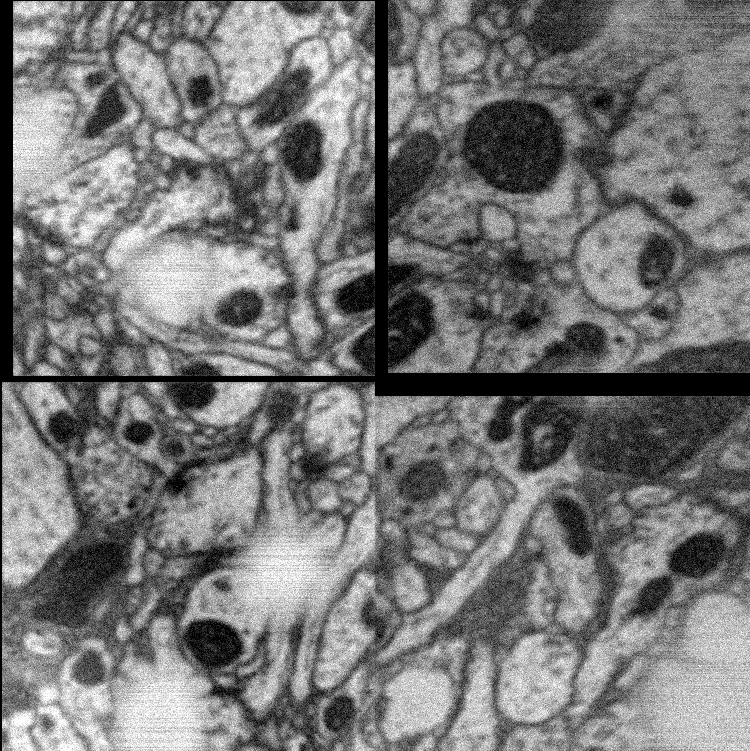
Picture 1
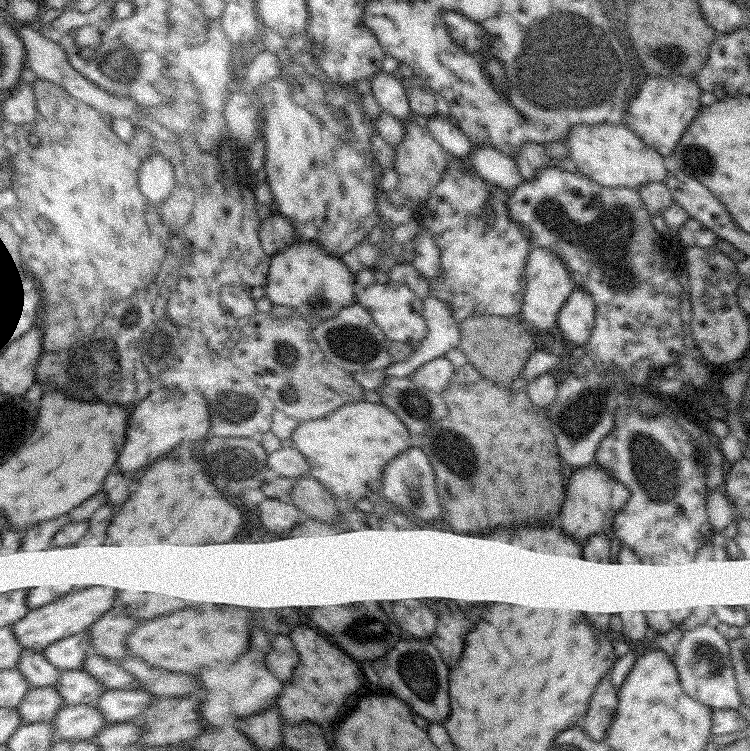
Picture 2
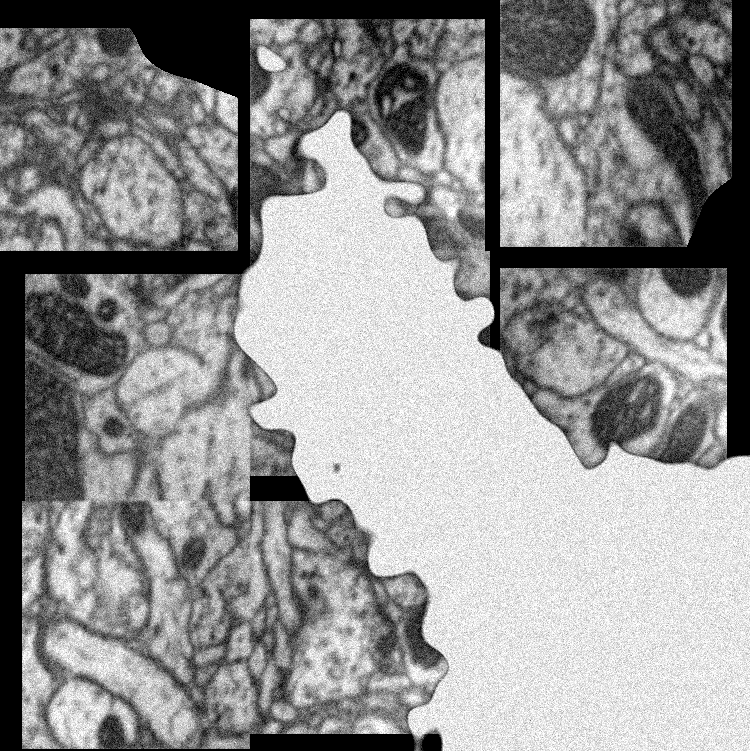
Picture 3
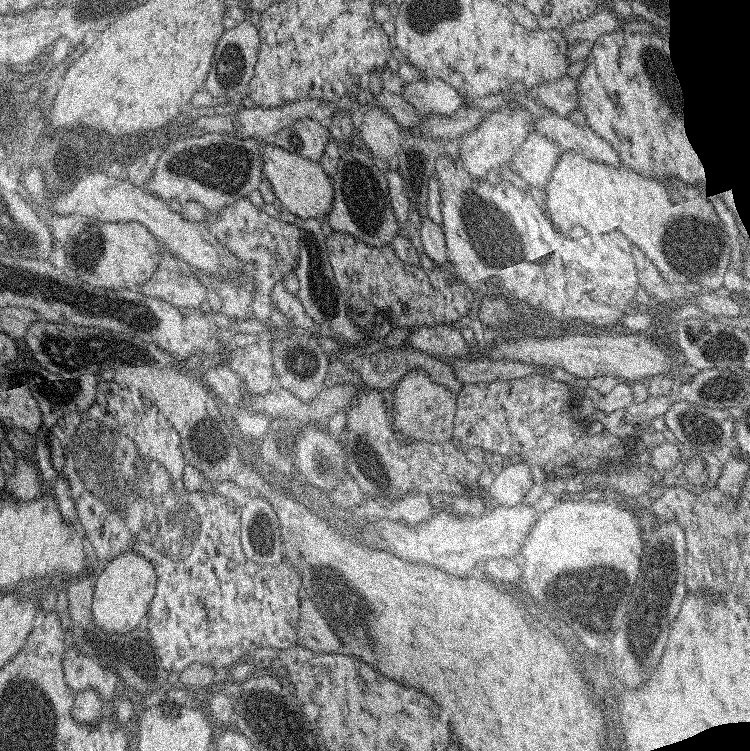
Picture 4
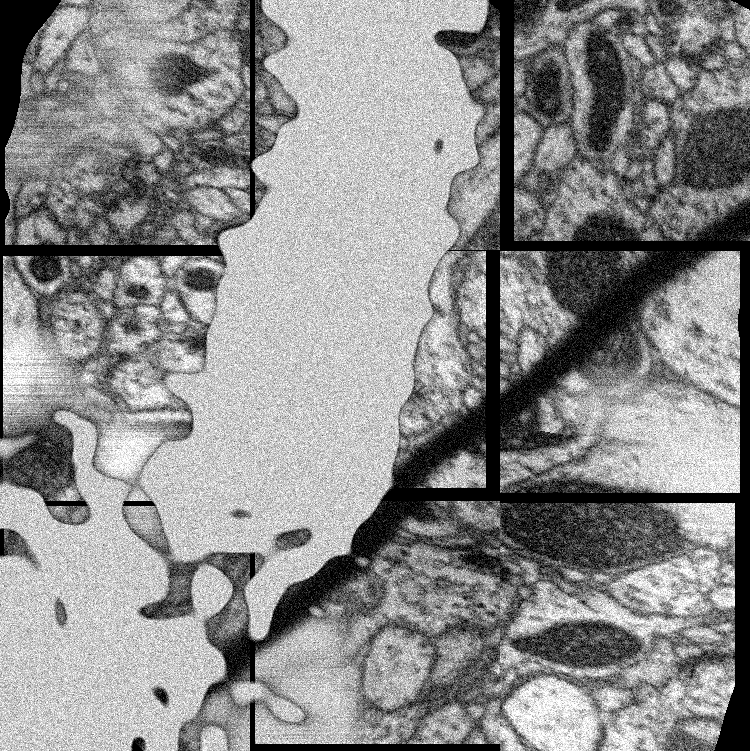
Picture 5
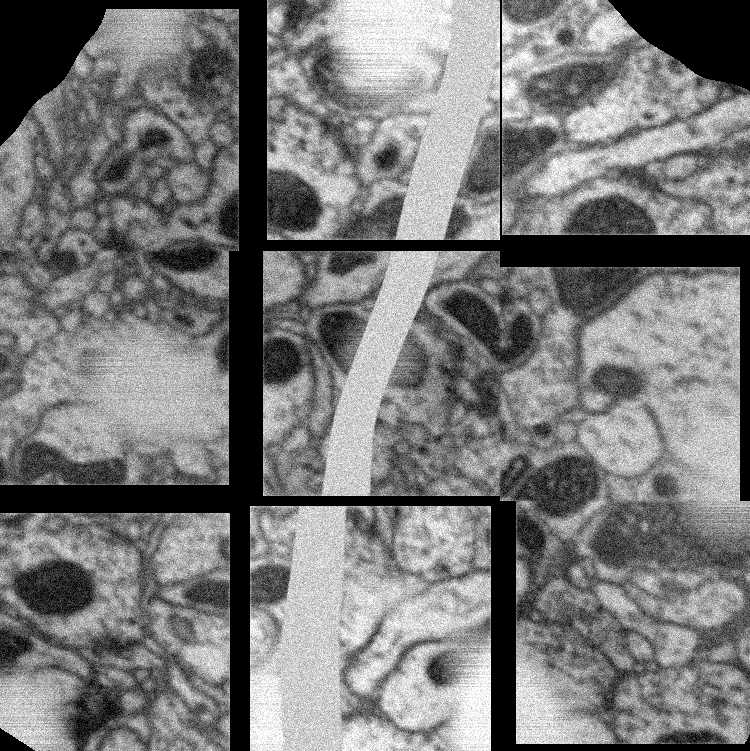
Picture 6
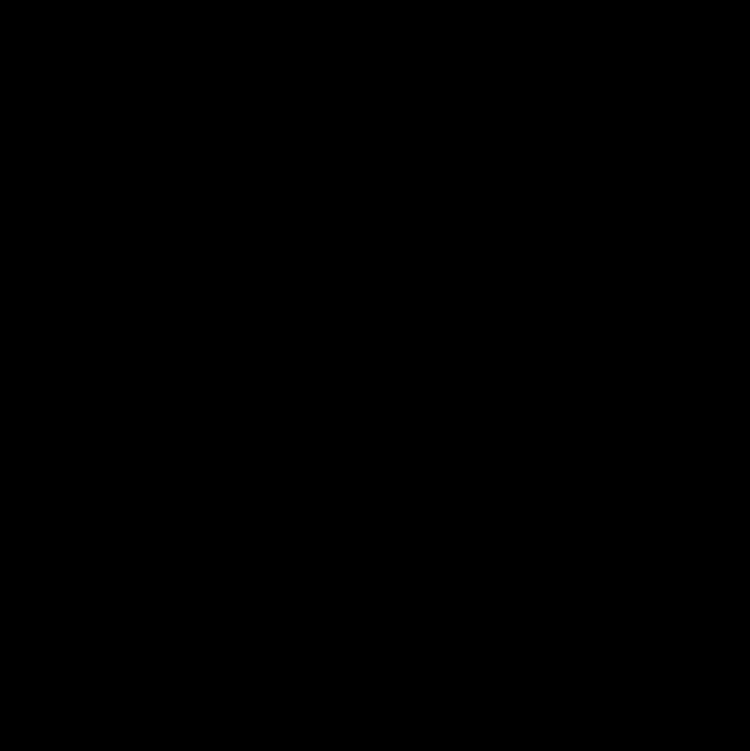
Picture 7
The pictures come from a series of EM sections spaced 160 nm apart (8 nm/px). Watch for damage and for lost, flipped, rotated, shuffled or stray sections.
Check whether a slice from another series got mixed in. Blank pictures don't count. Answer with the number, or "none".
2

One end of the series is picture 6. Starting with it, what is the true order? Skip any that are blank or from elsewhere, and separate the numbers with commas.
6, 3, 1, 5, 4

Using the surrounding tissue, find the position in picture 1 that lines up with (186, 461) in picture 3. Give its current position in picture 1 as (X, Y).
(721, 242)

